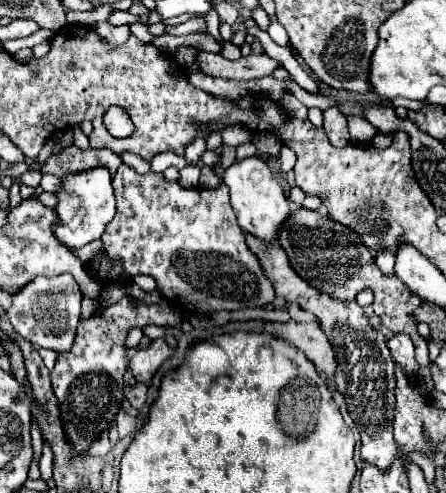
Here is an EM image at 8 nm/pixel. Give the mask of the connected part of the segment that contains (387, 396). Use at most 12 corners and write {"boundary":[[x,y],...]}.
{"boundary":[[246,235],[276,295],[318,317],[336,389],[386,471],[394,359],[358,305],[310,287],[280,245]]}

